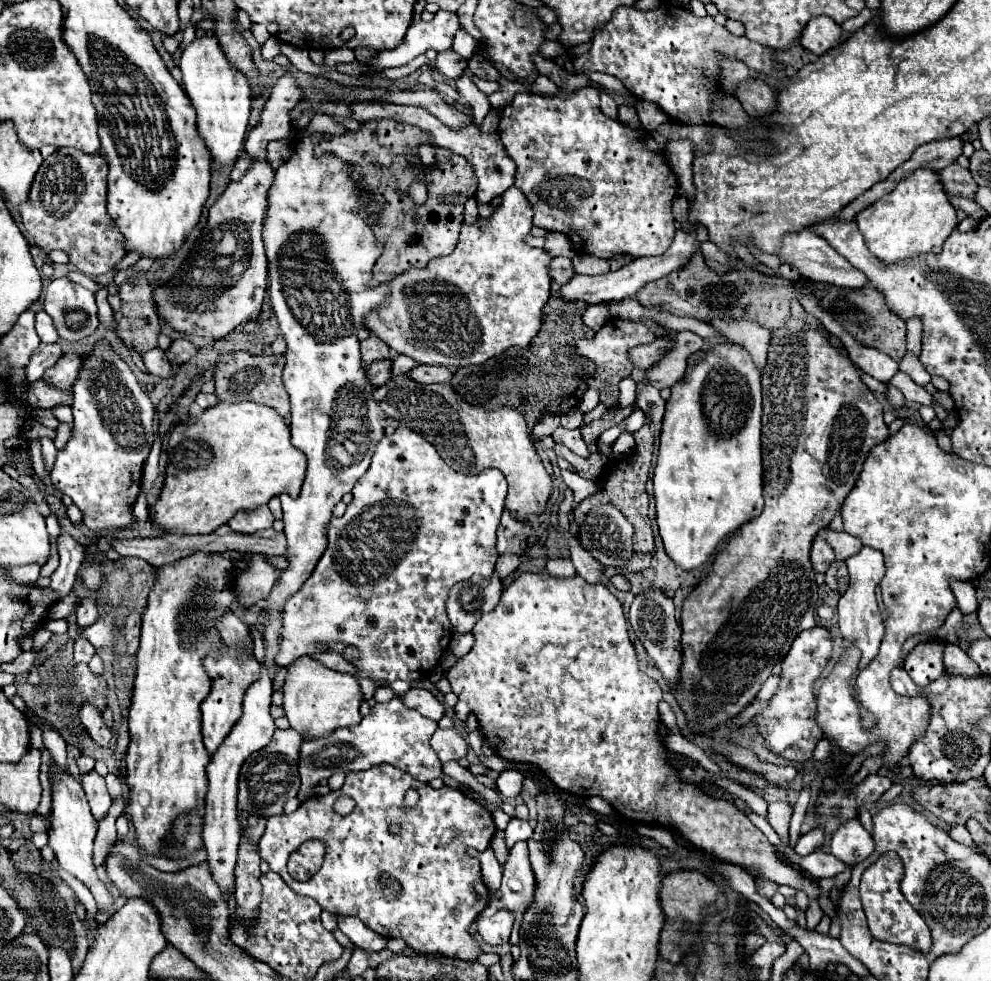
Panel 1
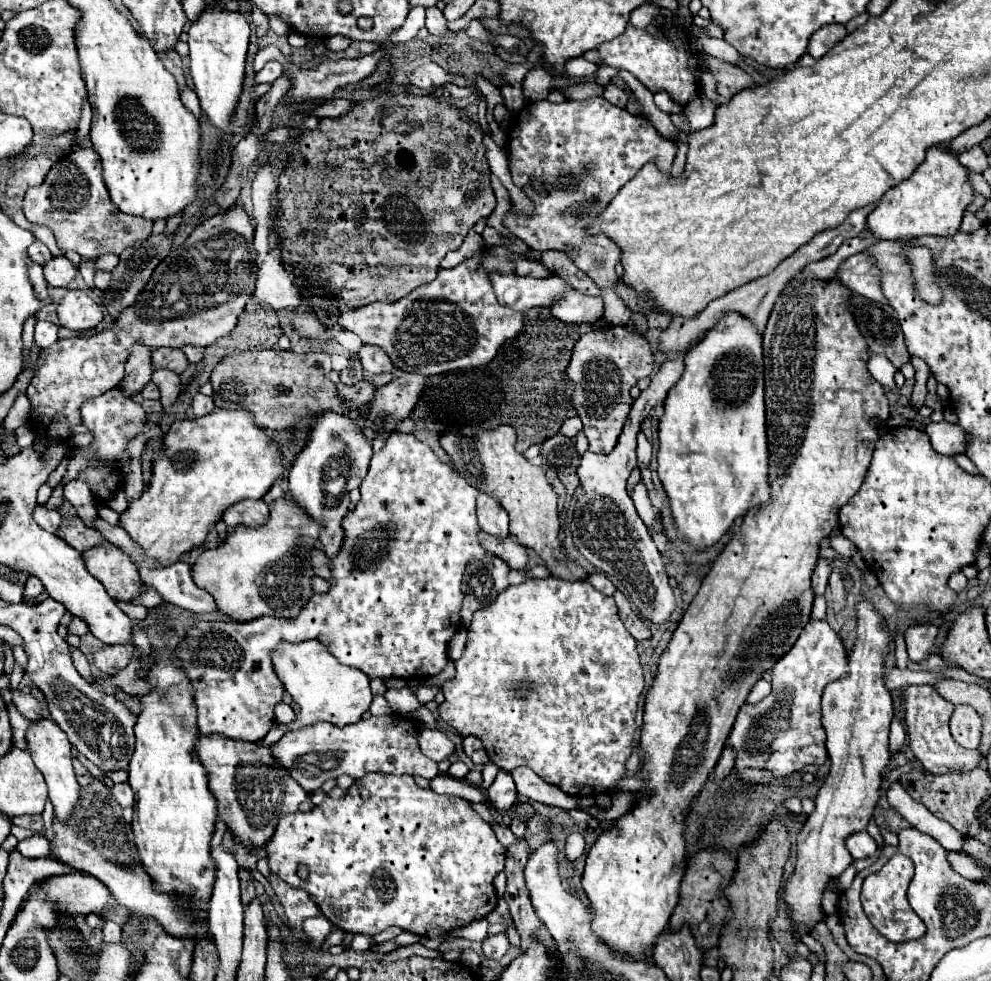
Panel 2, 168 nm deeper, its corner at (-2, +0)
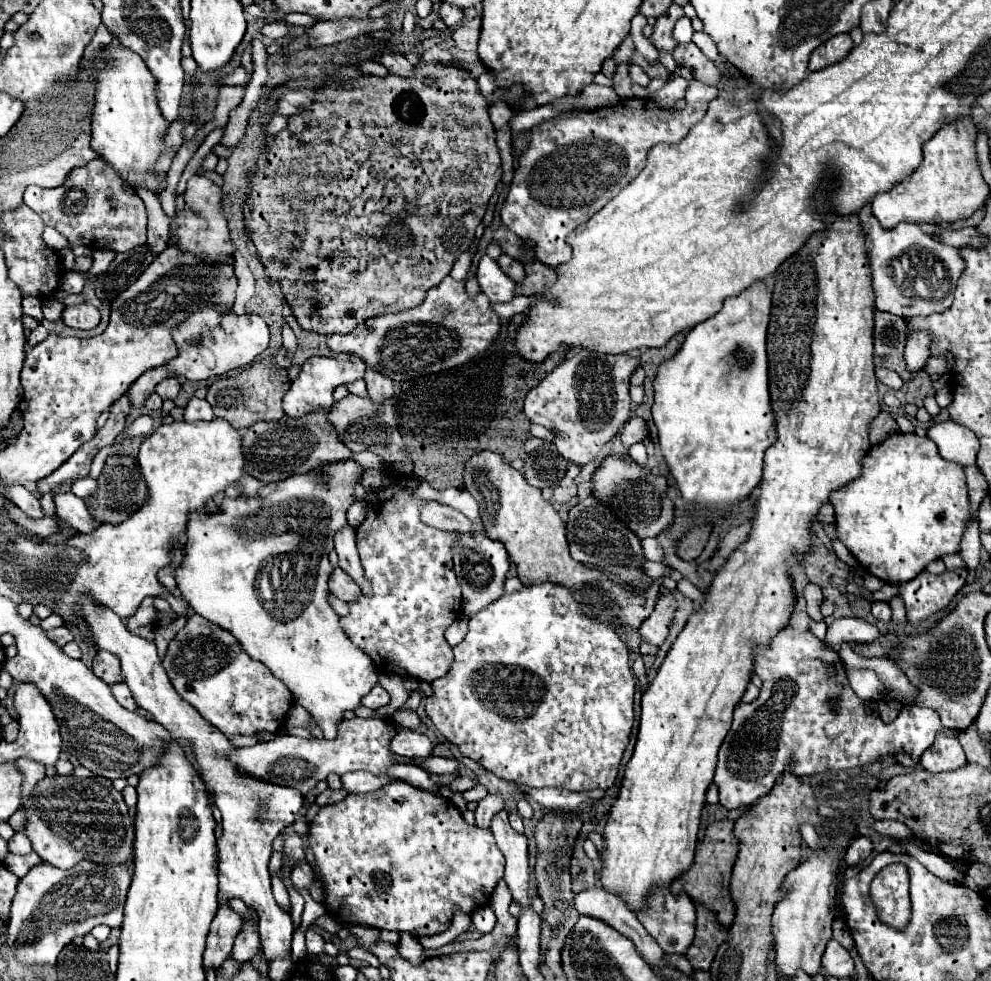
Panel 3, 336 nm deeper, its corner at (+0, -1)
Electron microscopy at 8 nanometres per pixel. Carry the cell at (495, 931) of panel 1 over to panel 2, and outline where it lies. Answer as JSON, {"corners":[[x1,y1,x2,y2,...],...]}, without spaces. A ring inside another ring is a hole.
{"corners":[[497,934,483,940,483,956,485,960,501,960,509,950,509,940,505,934]]}

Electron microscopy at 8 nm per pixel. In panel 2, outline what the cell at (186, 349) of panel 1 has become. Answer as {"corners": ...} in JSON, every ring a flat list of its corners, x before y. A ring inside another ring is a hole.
{"corners":[[159,348,159,350,153,350,151,352,151,368,153,370,159,370,159,368,165,368,165,370,171,370,175,374,181,374,185,368,187,368,187,358,181,350,173,350,173,348]]}

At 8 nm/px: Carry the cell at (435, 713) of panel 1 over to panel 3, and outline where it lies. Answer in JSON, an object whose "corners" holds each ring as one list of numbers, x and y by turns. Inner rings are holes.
{"corners":[[375,685,375,687,373,687,373,691,365,697,363,705,365,705,365,707,369,707,369,709,379,709,379,707,389,705,389,701,391,701,389,693,387,693,381,685]]}

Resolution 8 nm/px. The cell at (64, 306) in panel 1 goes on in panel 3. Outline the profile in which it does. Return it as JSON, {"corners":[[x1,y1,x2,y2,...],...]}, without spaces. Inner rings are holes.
{"corners":[[79,303,65,307,63,311,63,323,73,329,93,329,99,323,99,309,89,303]]}

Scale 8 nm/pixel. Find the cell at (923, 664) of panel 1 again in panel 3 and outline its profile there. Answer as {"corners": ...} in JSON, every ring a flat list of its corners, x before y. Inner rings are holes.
{"corners":[[967,569,947,571,945,575,931,575,929,571,925,571,913,581,901,585,899,597,905,603,909,625,917,625,947,607,955,593,963,587,965,577]]}

